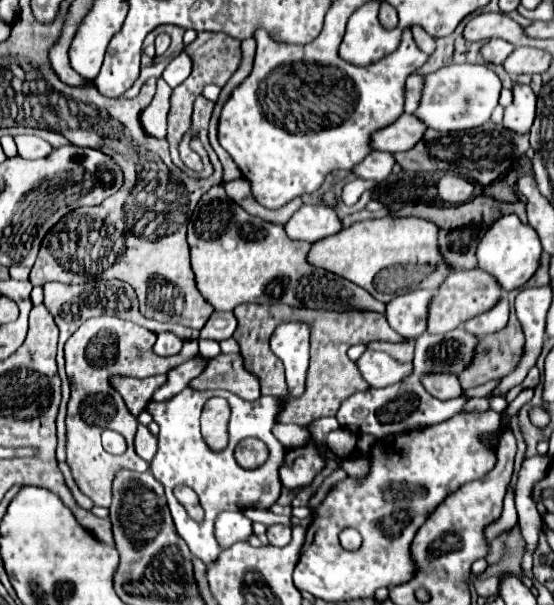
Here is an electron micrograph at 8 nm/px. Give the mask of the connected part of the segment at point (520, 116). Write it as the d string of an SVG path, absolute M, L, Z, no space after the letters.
M514 84L514 102L504 108L504 120L502 126L518 136L524 136L530 132L530 126L534 122L534 112L536 112L536 94L532 92L530 86Z

